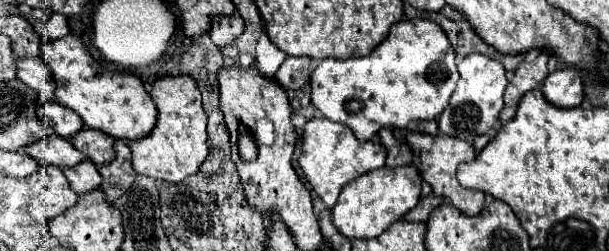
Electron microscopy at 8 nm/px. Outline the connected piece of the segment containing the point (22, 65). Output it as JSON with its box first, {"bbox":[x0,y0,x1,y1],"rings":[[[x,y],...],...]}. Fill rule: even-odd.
{"bbox":[16,57,54,99],"rings":[[[24,57],[24,59],[16,59],[16,73],[18,79],[22,83],[26,83],[28,87],[32,87],[42,99],[54,99],[54,77],[52,71],[48,69],[48,65],[44,63],[44,59],[40,57]]]}

